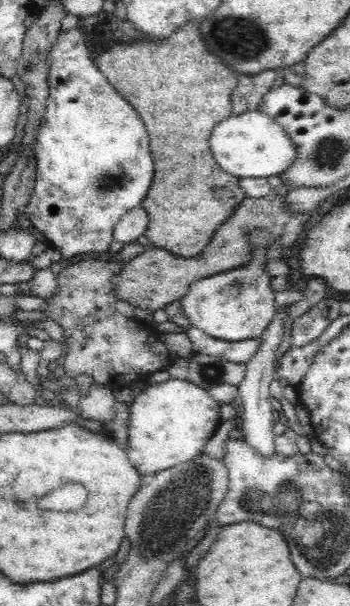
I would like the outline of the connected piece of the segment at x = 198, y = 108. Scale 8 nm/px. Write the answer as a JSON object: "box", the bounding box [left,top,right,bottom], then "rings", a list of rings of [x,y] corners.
{"box":[94,21,244,258],"rings":[[[193,21],[184,23],[170,37],[156,42],[145,40],[113,43],[94,61],[112,87],[136,107],[150,135],[150,151],[154,155],[156,173],[142,203],[149,218],[144,235],[155,248],[164,249],[174,256],[190,258],[199,255],[216,229],[230,217],[230,213],[234,213],[236,205],[244,199],[244,191],[238,185],[240,178],[234,179],[232,175],[224,173],[212,159],[212,153],[208,149],[208,139],[214,125],[233,114],[230,95],[237,85],[238,73],[228,69],[220,63],[218,57],[208,53],[199,25]]]}

